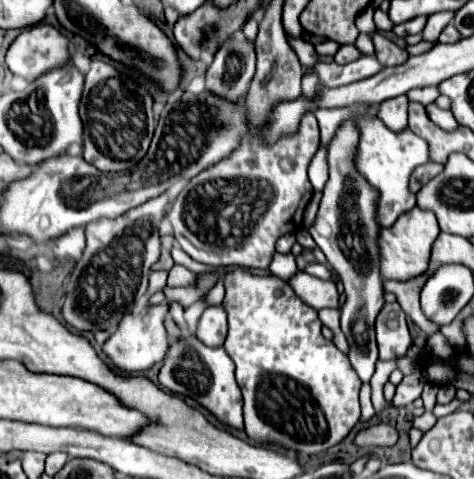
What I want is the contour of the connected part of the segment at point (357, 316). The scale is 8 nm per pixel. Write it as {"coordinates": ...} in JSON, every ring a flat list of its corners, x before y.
{"coordinates":[[358,118,342,122,342,128,334,134,334,144,328,148,330,178,322,190,322,202,318,216,310,228,310,234,318,248,326,254,328,262,340,274,344,284,346,302,342,306,342,332,350,344,350,362,362,382,370,382,374,364,378,360,378,348,374,338,374,320,384,306,384,286,378,274,378,232,380,224,374,220,374,204,378,204,378,192,358,176,354,168,354,148,358,146]]}

